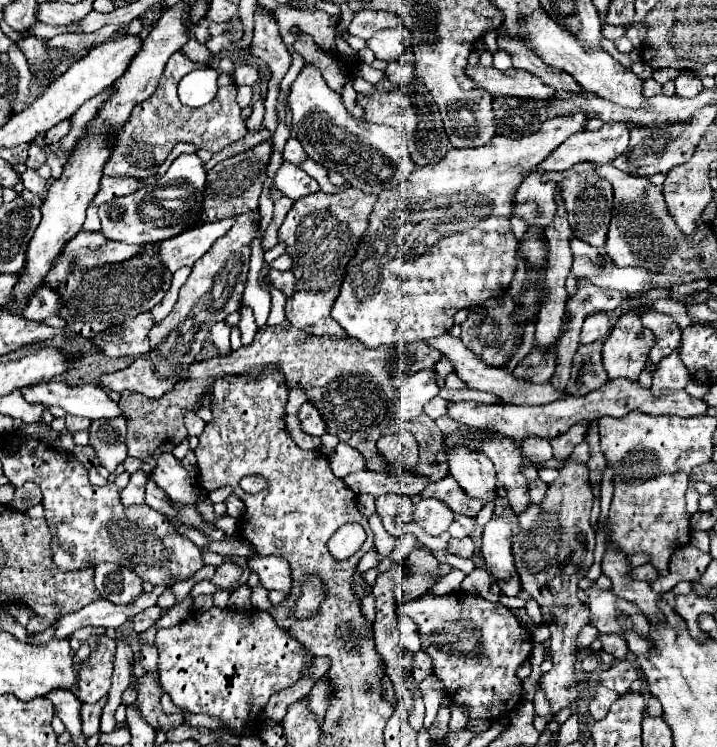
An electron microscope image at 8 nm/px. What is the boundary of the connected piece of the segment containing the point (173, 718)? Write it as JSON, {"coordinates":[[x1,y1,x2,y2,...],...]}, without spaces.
{"coordinates":[[146,673,138,685,138,701,136,701,136,711,142,715,142,719,146,723,150,723,150,727,154,727,156,731,162,729,162,731,170,731,174,727,178,727,180,721,184,721,182,713,178,715,166,715,160,707,160,683,156,679,156,675,150,675]]}

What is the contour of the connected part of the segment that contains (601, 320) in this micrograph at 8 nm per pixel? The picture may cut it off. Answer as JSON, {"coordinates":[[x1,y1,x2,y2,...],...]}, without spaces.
{"coordinates":[[592,313,586,317,580,333,580,343,590,345,594,341,604,341,610,333,610,319,606,313]]}

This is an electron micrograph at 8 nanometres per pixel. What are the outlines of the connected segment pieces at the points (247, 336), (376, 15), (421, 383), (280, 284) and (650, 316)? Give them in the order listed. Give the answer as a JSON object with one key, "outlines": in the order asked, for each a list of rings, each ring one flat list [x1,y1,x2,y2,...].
{"outlines":[[[242,305,239,311,241,313,241,318,237,326,241,333,241,341,243,346,250,345,258,330,253,311,247,305]],[[362,9,354,15,352,23,350,23,350,33,360,37,360,39,370,39,376,31,380,29,400,29,402,21,398,19,398,15,394,15,392,11,372,11,372,9]],[[422,369,410,375,404,385,398,389,398,405,396,405,396,419,410,421,422,415,424,405,436,397,440,387,434,379,434,369]],[[270,269,268,271,268,279,272,283,272,287,276,287,278,291,282,291,286,297,290,297,294,293,294,275,290,271,276,271,276,269]],[[646,309,640,313,640,321,656,337,656,343,649,353,649,358,654,363,664,359,672,351,676,351,676,347,680,345,680,327,674,319,670,319,668,315,662,315,654,309]]]}

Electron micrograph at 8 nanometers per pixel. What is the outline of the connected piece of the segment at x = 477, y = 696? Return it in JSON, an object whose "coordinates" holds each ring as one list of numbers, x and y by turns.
{"coordinates":[[450,593,442,597,424,595,420,599,406,601,398,607,398,611,408,615,418,625,422,651,430,655,434,675,444,683,444,689,450,695,450,699,468,709,470,719,496,721,512,713,512,709,520,703,524,691,522,681,516,675,516,669,528,659,532,651,532,639,508,607,470,593]]}

